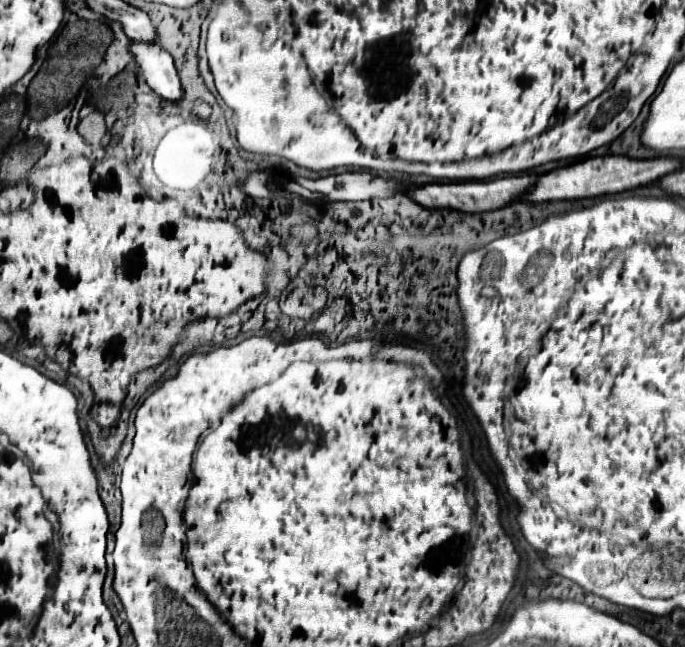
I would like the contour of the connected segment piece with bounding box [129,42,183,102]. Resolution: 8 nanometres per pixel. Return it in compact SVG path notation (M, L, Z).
M133 42L129 50L135 54L135 60L139 62L141 72L153 92L171 102L183 100L181 80L177 76L171 54L167 54L159 44L141 42Z

